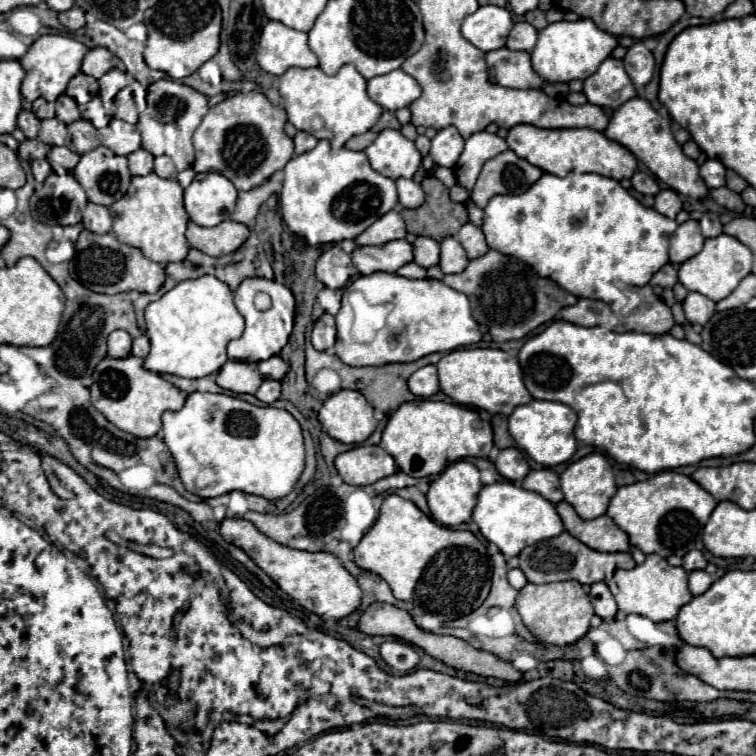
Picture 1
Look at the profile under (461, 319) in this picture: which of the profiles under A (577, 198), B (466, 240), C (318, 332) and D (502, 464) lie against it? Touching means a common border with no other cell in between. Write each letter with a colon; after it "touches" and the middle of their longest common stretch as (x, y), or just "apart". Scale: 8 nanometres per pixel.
A: apart
B: apart
C: touches (335, 334)
D: apart

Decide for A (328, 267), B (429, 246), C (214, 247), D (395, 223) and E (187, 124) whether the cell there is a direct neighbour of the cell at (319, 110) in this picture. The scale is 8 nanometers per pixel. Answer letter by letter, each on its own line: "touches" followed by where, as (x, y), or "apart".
A: apart
B: apart
C: apart
D: apart
E: apart

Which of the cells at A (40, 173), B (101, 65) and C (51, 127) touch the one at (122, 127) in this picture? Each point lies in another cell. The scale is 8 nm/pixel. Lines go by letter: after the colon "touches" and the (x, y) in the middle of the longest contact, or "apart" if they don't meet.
A: apart
B: apart
C: apart

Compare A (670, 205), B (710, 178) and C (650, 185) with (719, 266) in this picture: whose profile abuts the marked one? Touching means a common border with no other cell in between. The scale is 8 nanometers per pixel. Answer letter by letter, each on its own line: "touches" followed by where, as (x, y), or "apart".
A: apart
B: apart
C: apart

